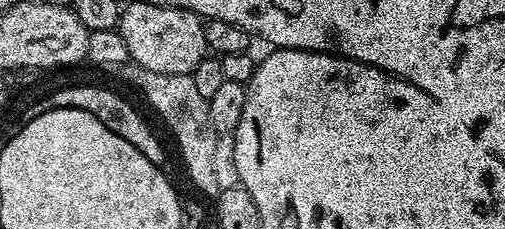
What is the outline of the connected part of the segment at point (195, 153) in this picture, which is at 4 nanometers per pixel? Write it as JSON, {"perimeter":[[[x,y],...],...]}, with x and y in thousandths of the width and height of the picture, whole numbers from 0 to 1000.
{"perimeter":[[[259,266],[220,288],[212,314],[222,336],[230,332],[265,371],[285,415],[295,459],[341,572],[356,651],[356,686],[386,817],[416,869],[430,865],[438,825],[422,747],[422,699],[436,590],[420,546],[416,445],[390,393],[382,323],[331,328],[325,314],[297,310]]]}

